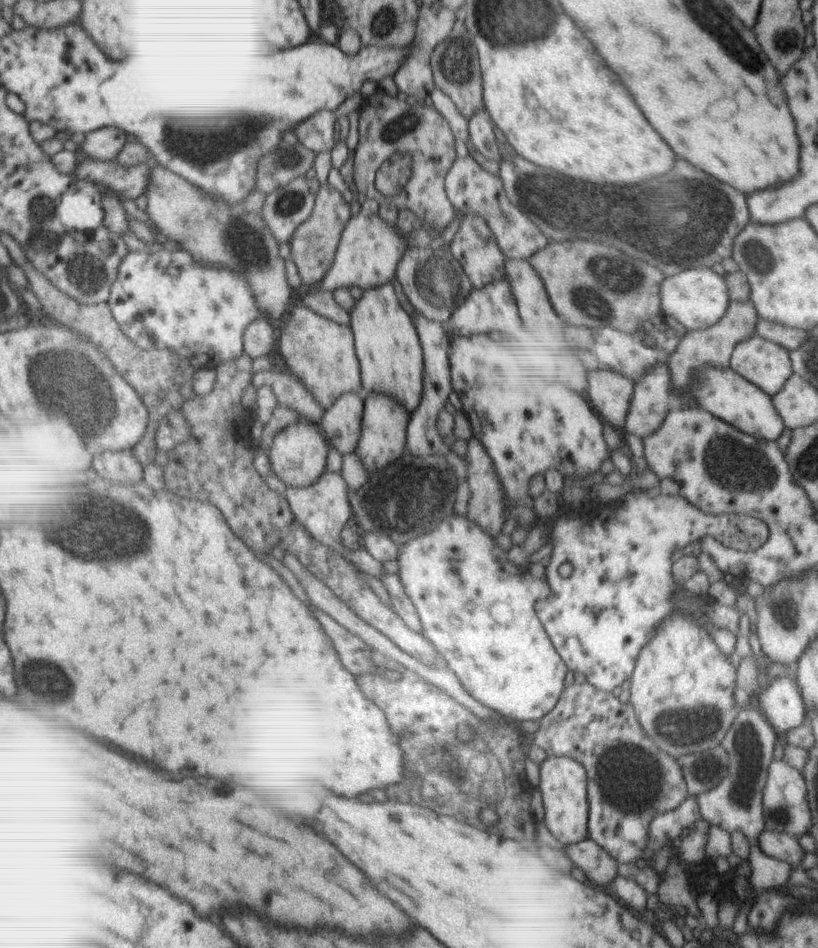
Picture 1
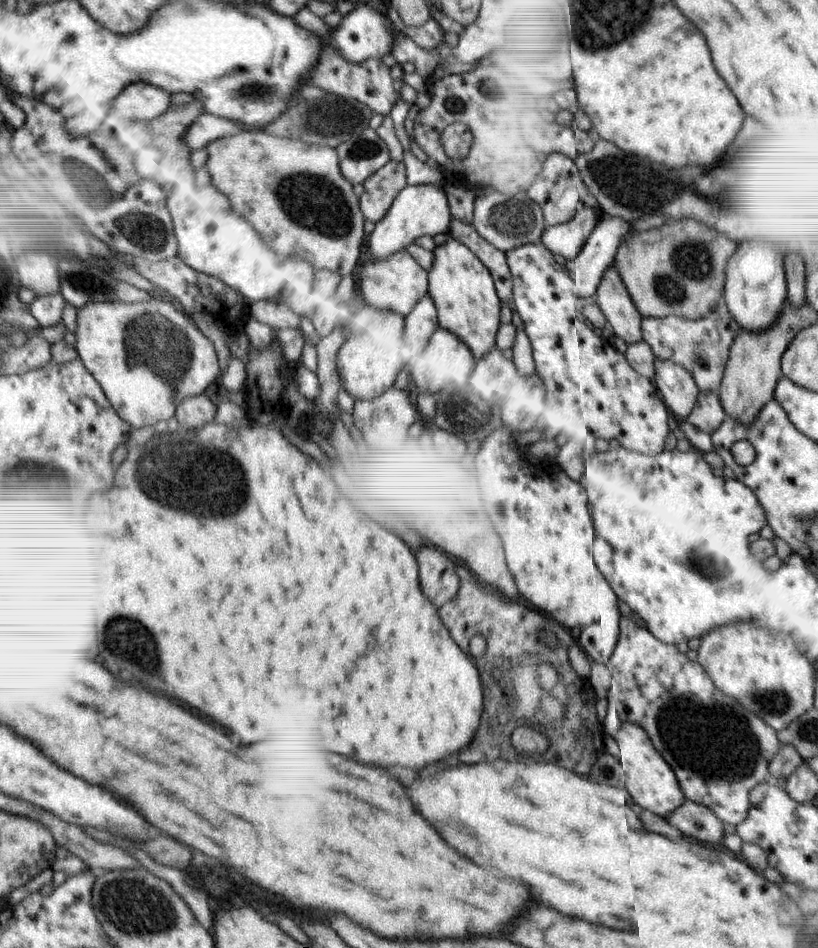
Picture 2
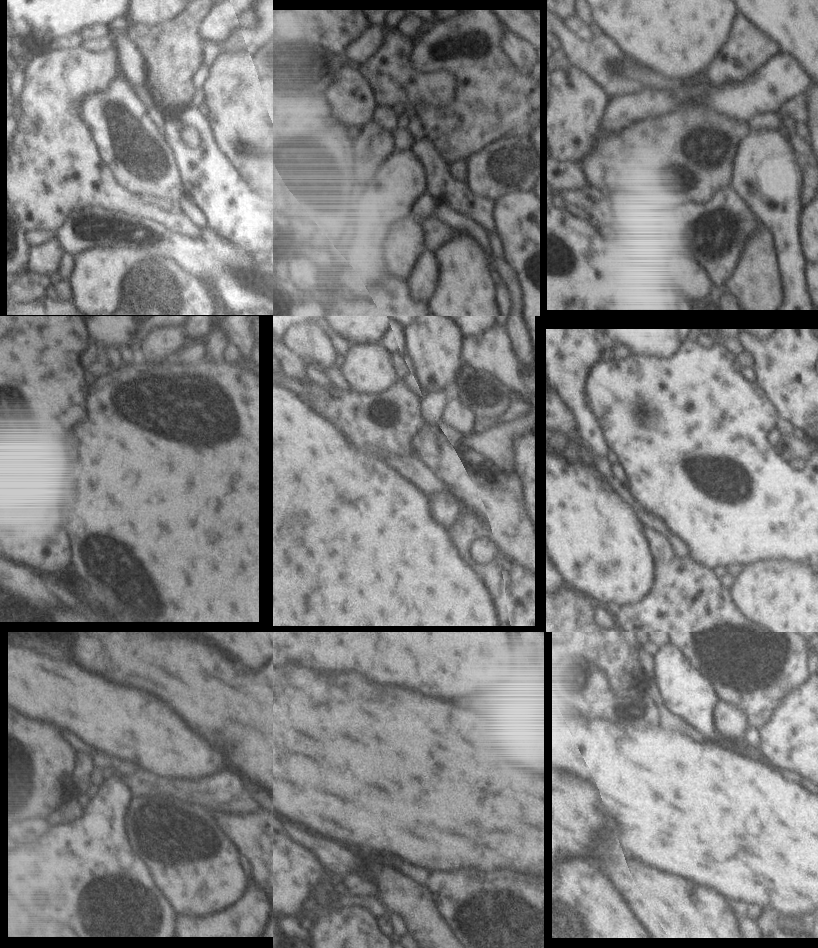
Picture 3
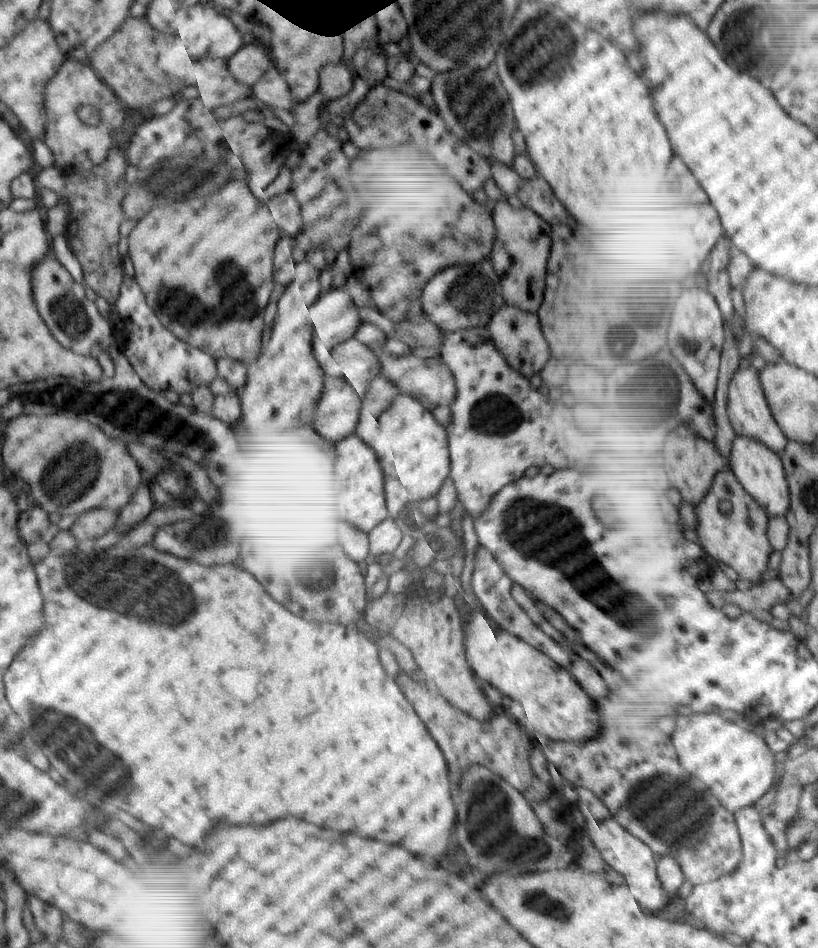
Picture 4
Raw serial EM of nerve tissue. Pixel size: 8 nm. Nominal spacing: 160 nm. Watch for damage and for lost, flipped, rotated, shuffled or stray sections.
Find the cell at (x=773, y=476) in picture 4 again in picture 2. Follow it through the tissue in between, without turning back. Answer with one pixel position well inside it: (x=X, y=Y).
(x=811, y=415)

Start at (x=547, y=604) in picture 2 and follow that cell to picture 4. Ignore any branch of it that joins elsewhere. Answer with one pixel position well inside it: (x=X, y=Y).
(x=538, y=694)

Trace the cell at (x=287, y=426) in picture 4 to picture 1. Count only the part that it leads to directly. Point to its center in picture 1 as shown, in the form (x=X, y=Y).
(x=368, y=252)

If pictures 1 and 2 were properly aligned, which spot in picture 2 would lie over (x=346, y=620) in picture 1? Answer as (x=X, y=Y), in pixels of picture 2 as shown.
(x=419, y=537)

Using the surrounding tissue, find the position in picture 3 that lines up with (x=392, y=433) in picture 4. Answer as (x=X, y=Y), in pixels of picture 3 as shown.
(x=455, y=299)

